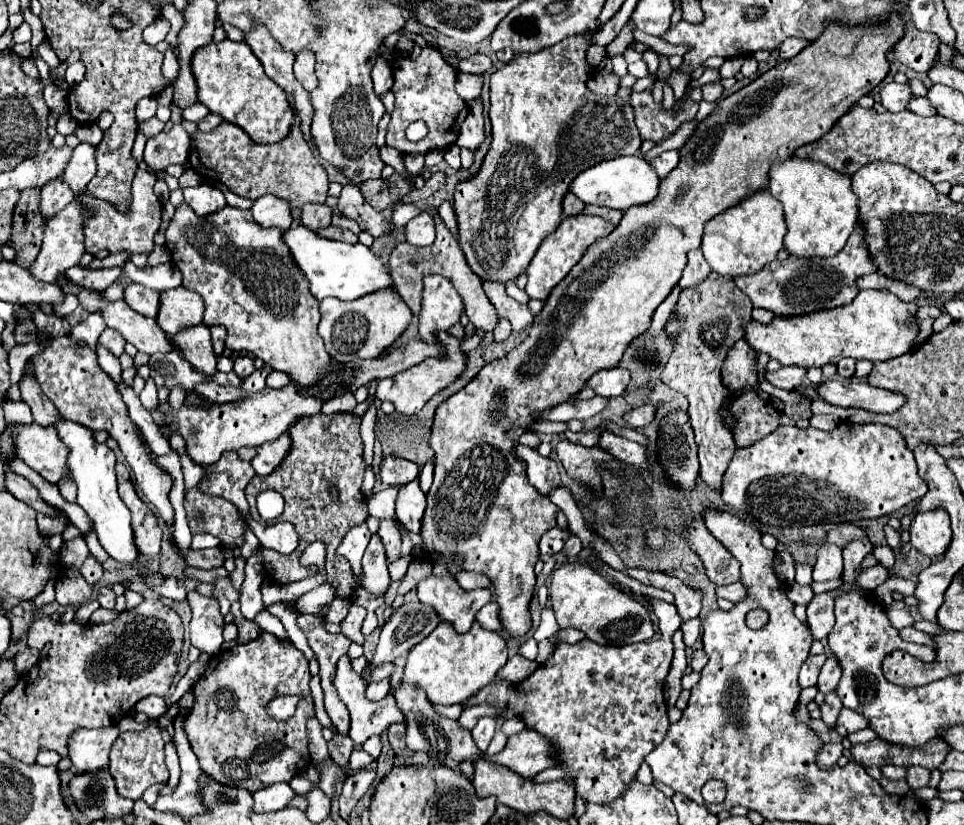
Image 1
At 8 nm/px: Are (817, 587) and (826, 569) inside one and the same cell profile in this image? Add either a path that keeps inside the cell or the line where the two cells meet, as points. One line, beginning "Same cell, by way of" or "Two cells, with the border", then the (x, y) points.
Two cells, with the border (813, 579), (819, 582), (827, 582), (830, 580), (837, 580), (841, 578)

